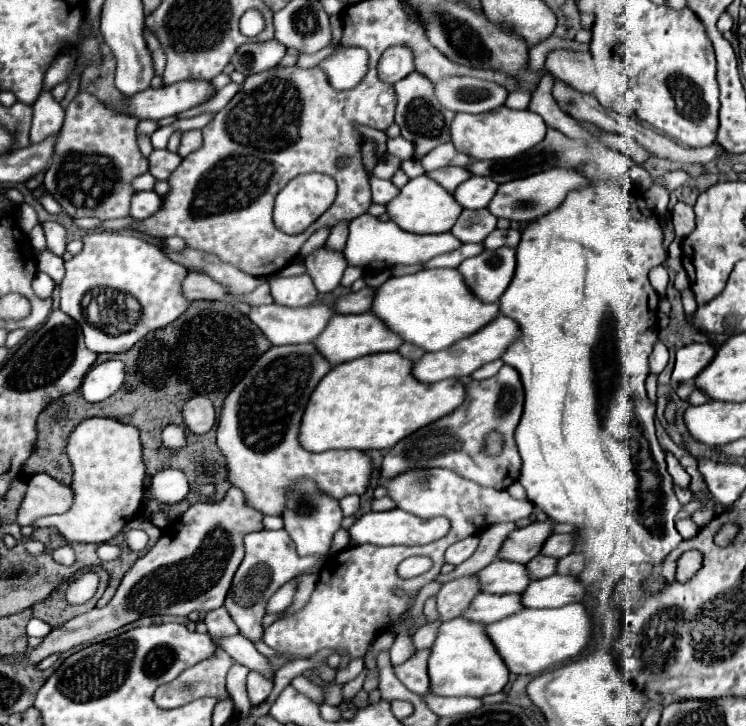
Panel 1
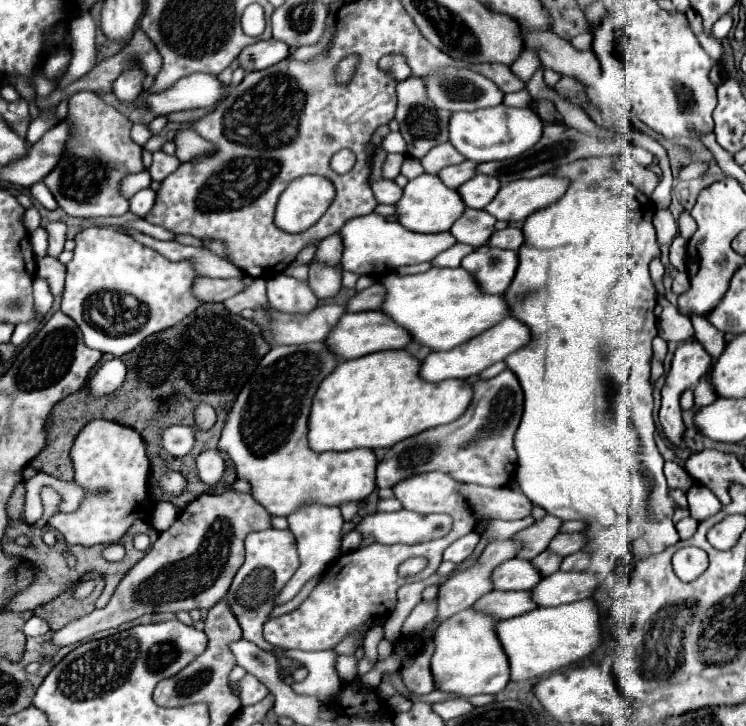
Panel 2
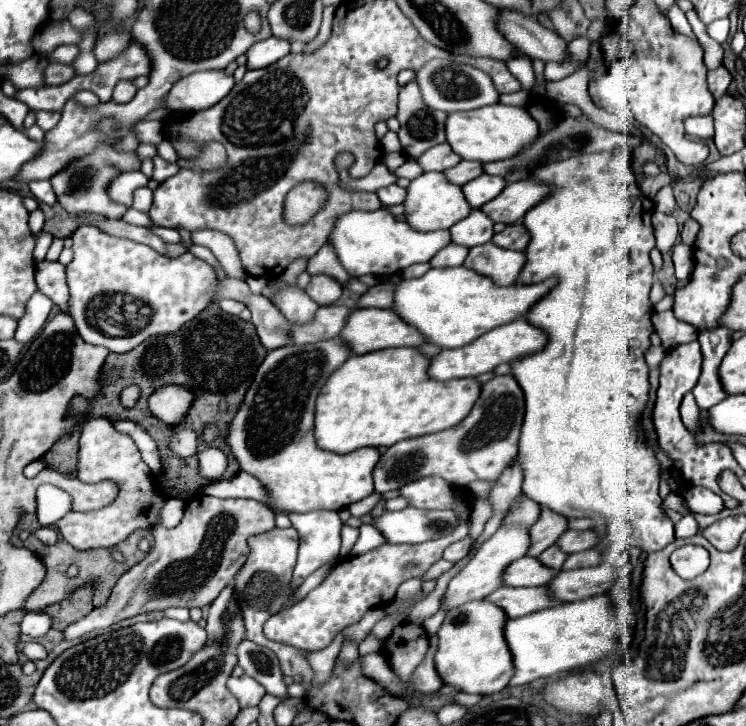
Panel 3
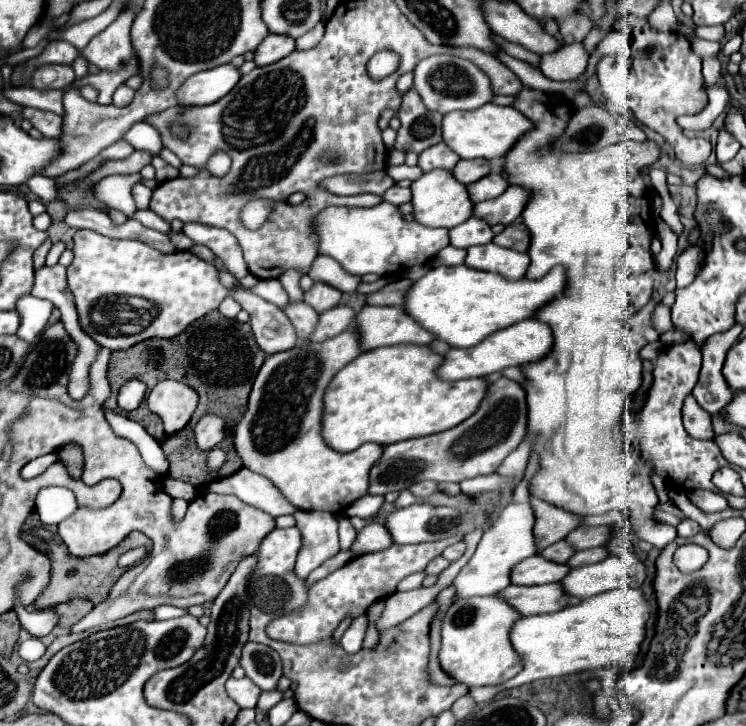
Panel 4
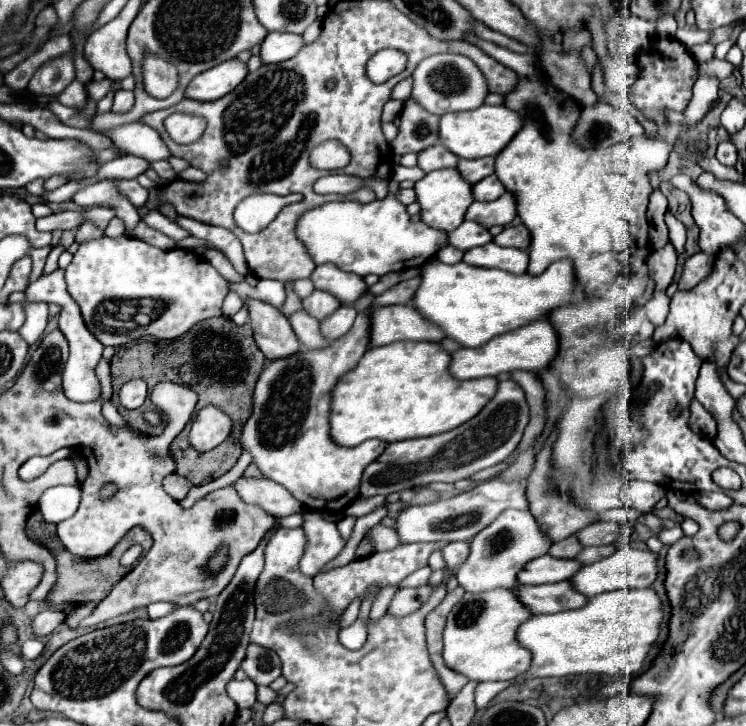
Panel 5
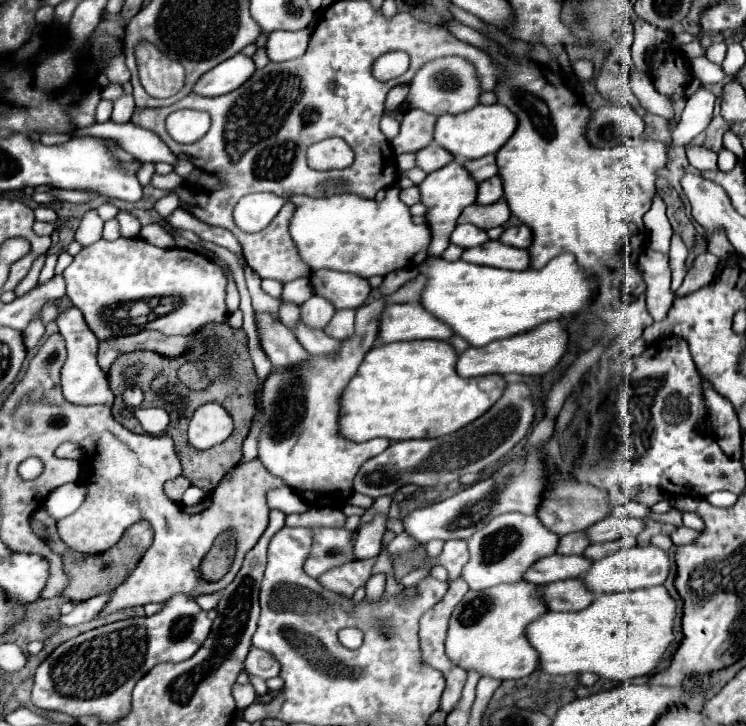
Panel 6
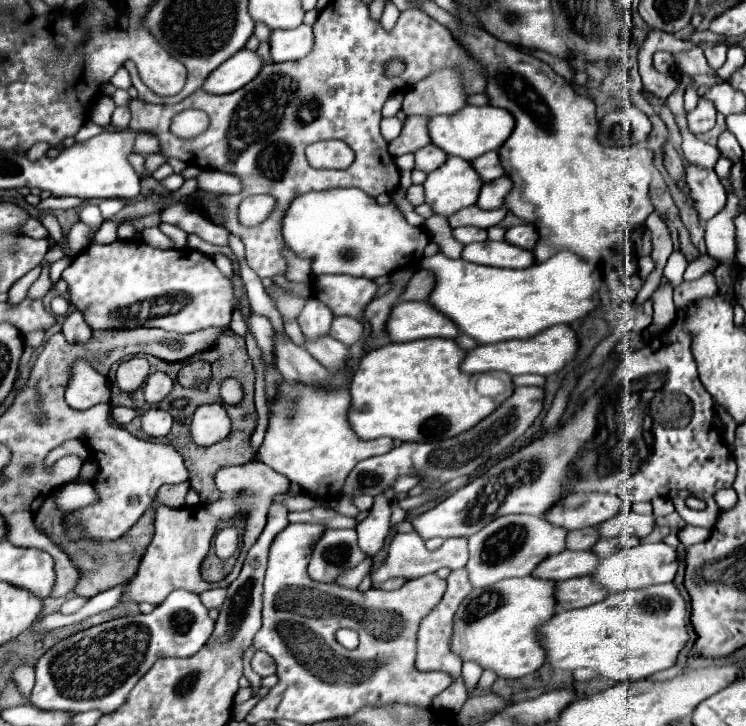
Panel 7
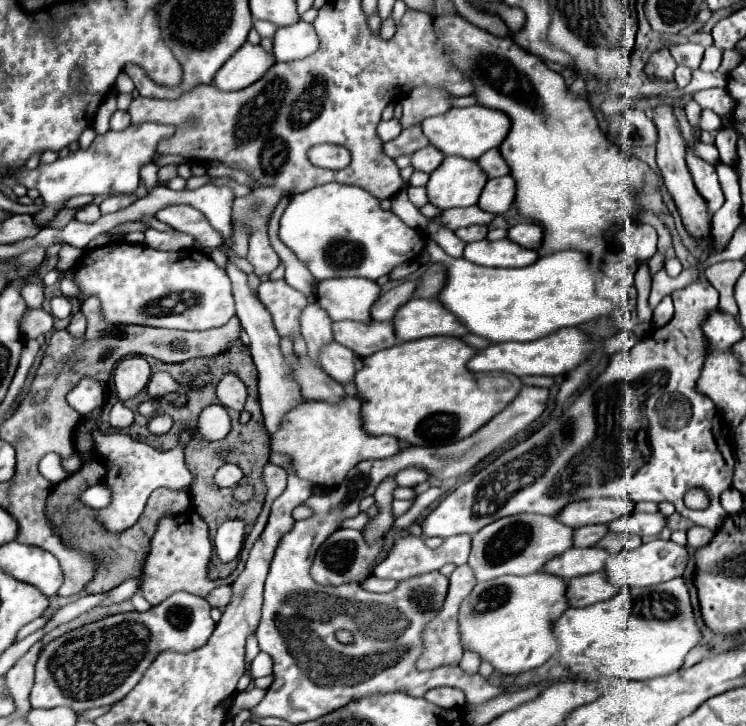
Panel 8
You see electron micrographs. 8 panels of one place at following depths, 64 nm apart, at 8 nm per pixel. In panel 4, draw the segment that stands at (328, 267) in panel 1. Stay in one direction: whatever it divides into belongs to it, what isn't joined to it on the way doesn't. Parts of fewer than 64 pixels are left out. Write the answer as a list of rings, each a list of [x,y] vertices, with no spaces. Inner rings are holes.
[[[314,284],[310,290],[304,292],[304,300],[312,304],[312,308],[316,308],[318,312],[334,308],[340,302],[340,296],[342,294],[336,292],[336,288],[326,288],[324,284]]]

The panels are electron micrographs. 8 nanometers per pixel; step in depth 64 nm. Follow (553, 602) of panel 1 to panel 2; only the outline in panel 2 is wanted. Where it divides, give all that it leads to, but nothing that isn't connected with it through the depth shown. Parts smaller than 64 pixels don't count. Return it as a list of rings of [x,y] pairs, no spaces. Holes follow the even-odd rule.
[[[554,572],[542,578],[532,590],[532,602],[538,606],[562,606],[590,598],[598,586],[598,578],[588,572]]]

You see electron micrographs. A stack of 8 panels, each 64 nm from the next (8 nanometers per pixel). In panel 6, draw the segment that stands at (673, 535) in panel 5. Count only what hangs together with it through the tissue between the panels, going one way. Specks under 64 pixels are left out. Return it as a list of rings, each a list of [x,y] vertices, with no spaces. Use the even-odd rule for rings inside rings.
[[[676,528],[672,534],[668,534],[670,538],[672,538],[672,542],[678,546],[678,544],[688,544],[688,542],[692,542],[696,536],[698,536],[698,532],[696,530],[690,530],[690,528]]]

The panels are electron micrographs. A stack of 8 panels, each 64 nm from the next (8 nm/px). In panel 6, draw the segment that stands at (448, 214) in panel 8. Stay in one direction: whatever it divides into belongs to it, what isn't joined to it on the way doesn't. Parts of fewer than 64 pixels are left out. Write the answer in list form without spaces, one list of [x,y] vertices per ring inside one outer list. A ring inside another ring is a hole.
[[[502,198],[502,200],[498,200],[498,202],[490,204],[490,206],[472,204],[472,206],[464,208],[464,212],[458,218],[458,224],[470,222],[470,224],[476,224],[478,228],[490,230],[494,226],[504,226],[510,216],[512,216],[512,212],[510,212],[506,200]]]

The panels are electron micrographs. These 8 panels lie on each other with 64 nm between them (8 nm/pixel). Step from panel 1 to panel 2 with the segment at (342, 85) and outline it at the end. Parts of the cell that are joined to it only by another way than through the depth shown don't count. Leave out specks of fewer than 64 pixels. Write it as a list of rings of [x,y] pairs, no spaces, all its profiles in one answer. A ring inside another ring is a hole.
[[[346,56],[340,64],[336,64],[336,82],[338,84],[350,84],[352,76],[358,68],[358,56]]]

